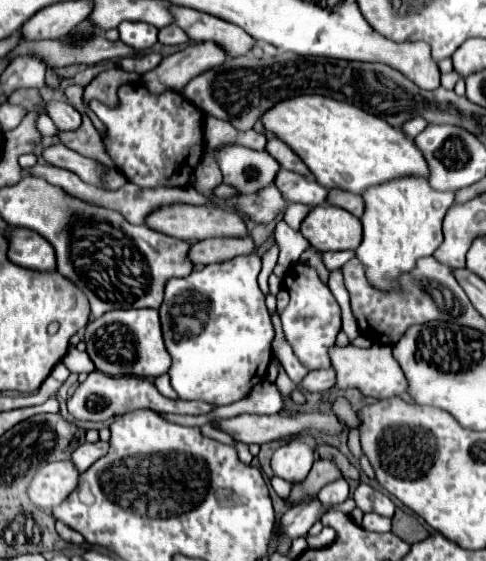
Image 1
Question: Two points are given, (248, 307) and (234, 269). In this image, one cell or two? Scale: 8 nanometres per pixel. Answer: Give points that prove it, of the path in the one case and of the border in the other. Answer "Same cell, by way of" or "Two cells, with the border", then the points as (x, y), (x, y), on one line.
Same cell, by way of (251, 305), (240, 289)

